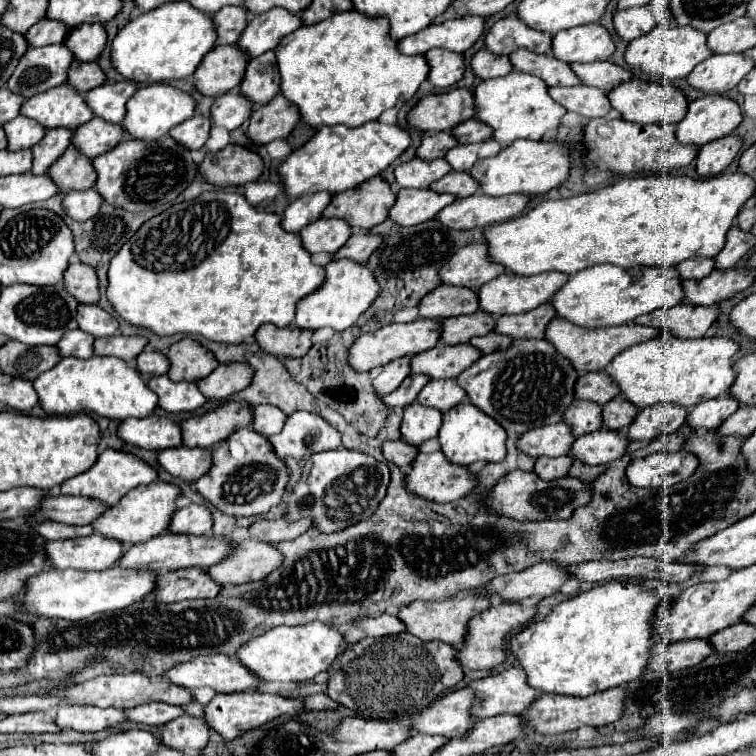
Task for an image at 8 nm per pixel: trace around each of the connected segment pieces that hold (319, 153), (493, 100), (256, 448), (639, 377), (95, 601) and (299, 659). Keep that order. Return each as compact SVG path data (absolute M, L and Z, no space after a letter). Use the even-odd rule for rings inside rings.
M370 121L358 129L346 125L322 127L306 145L296 149L278 169L286 195L296 199L314 191L330 191L332 195L354 189L356 185L380 175L410 145L410 133L398 125Z
M512 71L504 77L486 79L474 87L474 103L476 103L476 119L488 123L494 129L494 139L510 145L518 137L530 137L534 141L542 139L546 131L558 129L562 115L566 109L558 105L548 95L548 85L530 73Z
M238 429L228 439L220 441L212 447L214 463L210 473L200 477L196 481L196 489L210 499L222 513L234 515L234 517L250 517L250 515L264 515L274 505L280 505L286 495L286 485L290 479L288 467L282 459L276 457L274 447L270 441L256 433L254 429ZM238 441L244 447L244 457L238 459L230 453L230 443Z
M656 337L616 355L606 371L620 385L622 395L638 407L654 403L678 403L690 409L702 401L728 393L736 379L732 357L738 353L738 349L740 345L728 337Z
M110 567L106 571L78 571L78 569L52 569L32 577L28 581L26 593L20 597L24 601L24 609L36 613L40 617L52 619L68 619L80 621L94 613L104 611L118 611L142 601L146 595L154 593L158 575L154 571L144 569L124 569L124 567Z
M312 621L298 627L274 627L260 637L244 643L236 657L238 661L254 673L262 681L310 681L318 673L328 671L328 667L336 661L342 649L342 635L334 631L330 625Z

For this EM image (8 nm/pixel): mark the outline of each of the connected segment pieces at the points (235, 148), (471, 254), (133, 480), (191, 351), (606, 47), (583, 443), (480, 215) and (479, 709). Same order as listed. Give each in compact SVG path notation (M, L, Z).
M228 145L218 153L208 153L198 167L198 173L218 185L242 185L256 181L264 171L262 157L242 145Z
M472 243L462 247L452 259L440 269L442 283L460 285L470 289L480 289L490 279L496 279L504 273L504 267L490 261L488 245Z
M104 449L98 457L98 461L94 463L92 469L88 469L82 475L76 475L68 481L62 483L60 493L64 495L84 495L84 497L94 497L100 501L106 501L108 505L116 505L128 491L136 489L142 483L152 483L158 479L158 471L148 465L146 461L142 461L140 457L136 457L134 453L126 453L126 451L116 451L116 449Z
M182 339L174 343L168 351L168 359L170 359L168 377L172 381L180 379L200 381L220 365L212 351L208 351L198 341L192 339Z
M590 23L556 33L552 53L566 63L592 63L608 59L616 45L612 35L600 23Z
M598 429L594 433L582 435L574 441L570 455L588 465L602 465L620 459L628 449L630 439L622 431Z
M478 191L466 199L456 199L452 205L442 209L436 219L450 229L488 227L512 217L518 217L528 207L530 201L532 201L532 195L526 195L526 193L490 197Z
M510 667L502 673L488 675L484 679L478 679L470 685L474 691L474 703L470 709L470 715L474 719L482 717L494 717L502 713L520 715L534 697L540 693L534 693L530 685L526 685L526 673L518 667Z

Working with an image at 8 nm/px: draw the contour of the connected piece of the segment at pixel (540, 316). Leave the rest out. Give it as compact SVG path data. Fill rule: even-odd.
M544 303L528 313L502 315L496 319L496 333L510 335L514 339L542 339L548 323L556 317L552 303Z

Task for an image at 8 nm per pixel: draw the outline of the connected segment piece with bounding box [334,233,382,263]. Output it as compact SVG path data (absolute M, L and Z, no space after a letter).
M360 233L360 235L352 235L346 245L334 255L334 257L350 257L354 261L362 261L366 263L368 257L382 245L382 237L380 235L370 235L370 233Z

